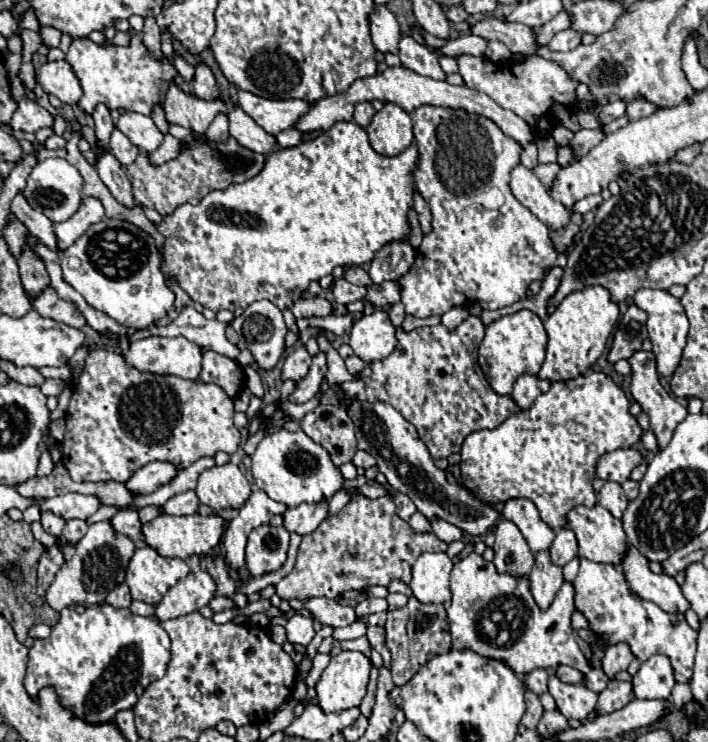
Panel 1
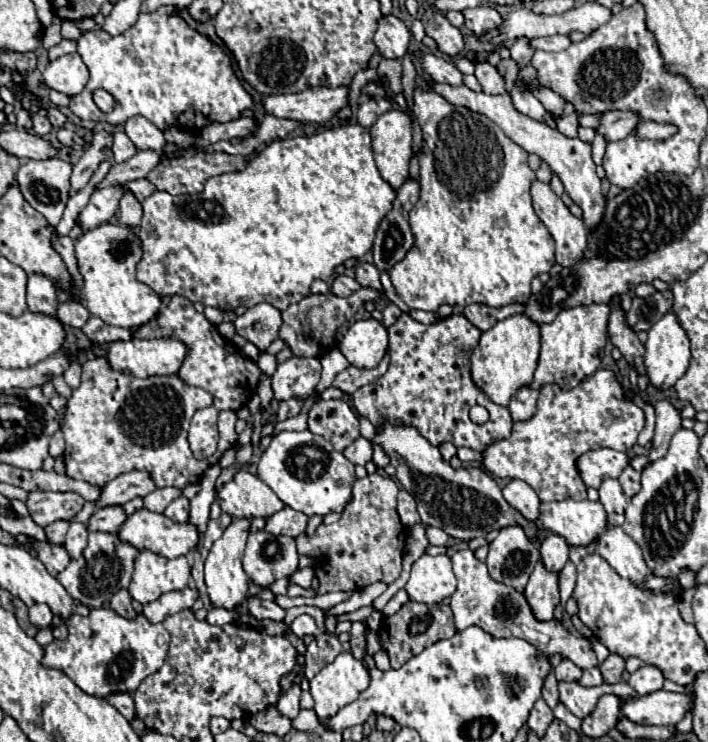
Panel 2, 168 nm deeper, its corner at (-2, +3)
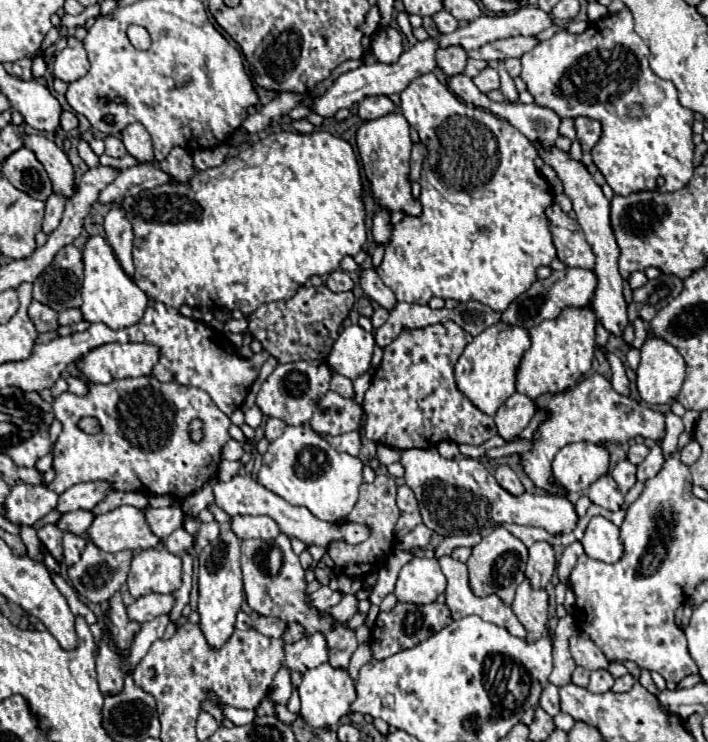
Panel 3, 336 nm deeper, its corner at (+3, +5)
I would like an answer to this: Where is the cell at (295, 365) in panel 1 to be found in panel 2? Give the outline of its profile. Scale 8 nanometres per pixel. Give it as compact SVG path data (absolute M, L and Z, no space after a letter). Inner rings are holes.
M292 356L284 364L280 364L272 376L272 392L274 400L290 400L298 396L298 400L308 400L316 396L316 384L320 380L322 364L318 358L296 358Z

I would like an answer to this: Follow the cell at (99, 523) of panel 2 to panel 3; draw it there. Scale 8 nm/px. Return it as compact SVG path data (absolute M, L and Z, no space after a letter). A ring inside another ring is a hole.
M75 510L75 512L63 514L63 518L59 520L57 526L63 532L73 532L77 536L87 536L87 530L89 530L93 520L95 520L95 514L91 510Z

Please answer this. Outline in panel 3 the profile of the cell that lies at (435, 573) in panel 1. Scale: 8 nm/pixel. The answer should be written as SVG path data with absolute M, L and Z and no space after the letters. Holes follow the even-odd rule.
M413 558L407 562L395 584L395 596L399 602L431 604L445 592L447 578L441 572L437 558Z

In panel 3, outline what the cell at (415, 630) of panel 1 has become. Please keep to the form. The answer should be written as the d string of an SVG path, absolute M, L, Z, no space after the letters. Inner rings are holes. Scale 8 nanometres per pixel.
M397 602L397 606L391 612L379 612L379 616L377 616L375 624L373 624L373 630L371 630L373 658L383 660L383 658L389 658L389 656L393 656L393 654L397 654L401 650L413 648L419 642L423 642L429 636L443 630L445 626L449 626L449 622L451 622L451 614L449 614L449 608L445 604L431 602L431 604L417 606L417 604Z

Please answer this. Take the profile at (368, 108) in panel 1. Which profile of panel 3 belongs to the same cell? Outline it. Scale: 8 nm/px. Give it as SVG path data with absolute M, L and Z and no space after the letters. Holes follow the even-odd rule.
M369 96L359 102L359 118L375 120L395 110L395 104L387 96Z

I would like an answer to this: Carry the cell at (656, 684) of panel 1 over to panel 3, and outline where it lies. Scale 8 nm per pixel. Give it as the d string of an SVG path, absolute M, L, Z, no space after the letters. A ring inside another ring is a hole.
M625 674L625 676L621 676L621 678L615 680L613 690L617 690L617 692L627 692L627 690L631 690L633 684L637 684L637 682L639 682L639 680L637 680L633 674Z

